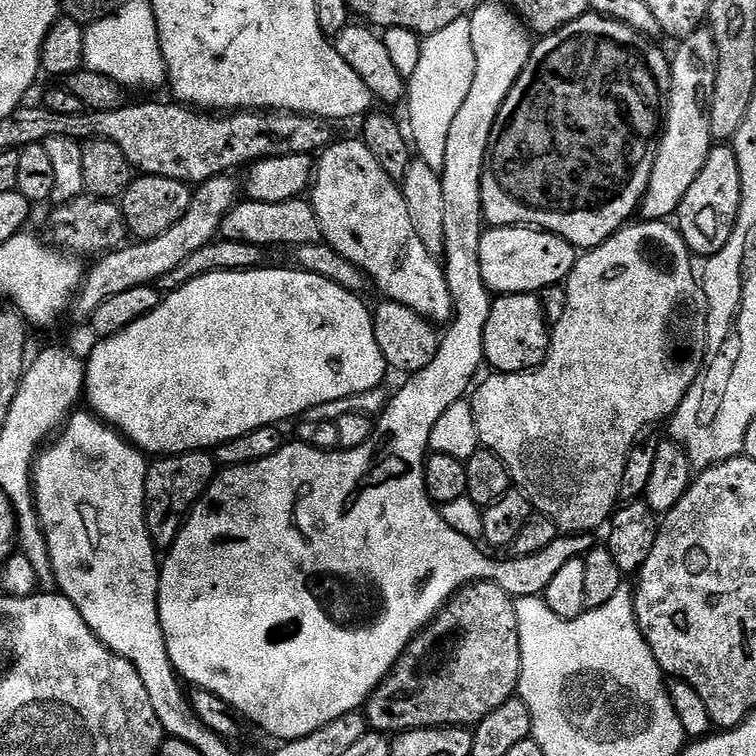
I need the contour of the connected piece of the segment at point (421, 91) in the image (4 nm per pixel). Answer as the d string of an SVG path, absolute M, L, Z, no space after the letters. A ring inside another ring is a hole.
M467 18L450 22L450 26L438 30L438 34L423 37L422 58L418 58L418 67L406 80L406 128L415 155L435 172L443 172L446 166L446 137L462 102L466 102L466 94L470 94L475 69L474 42L470 38Z

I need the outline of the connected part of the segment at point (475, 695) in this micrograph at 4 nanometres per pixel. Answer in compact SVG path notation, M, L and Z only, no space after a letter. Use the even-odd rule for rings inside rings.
M475 580L464 588L456 591L443 610L424 628L417 632L416 636L406 646L406 650L398 658L398 662L388 672L388 677L379 684L372 696L364 705L362 711L367 719L371 731L381 734L399 734L401 732L413 732L416 728L462 728L475 726L490 714L490 710L498 710L502 702L506 702L512 696L517 695L520 687L520 639L518 638L518 618L516 617L516 600L510 595L509 589L502 584L495 584L492 580Z

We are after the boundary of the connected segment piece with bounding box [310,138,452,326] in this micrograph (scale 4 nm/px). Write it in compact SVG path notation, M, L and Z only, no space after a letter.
M363 139L339 140L319 153L310 189L310 203L314 214L318 214L323 243L329 244L338 254L342 254L342 258L361 268L369 281L385 292L383 295L387 299L410 306L410 310L437 326L447 325L452 318L452 299L450 286L446 286L444 265L430 254L430 250L426 250L426 246L422 246L422 238L418 238L418 230L414 230L414 222L410 222L410 210L406 210L399 183L392 180L382 166L378 166L378 158L370 154Z

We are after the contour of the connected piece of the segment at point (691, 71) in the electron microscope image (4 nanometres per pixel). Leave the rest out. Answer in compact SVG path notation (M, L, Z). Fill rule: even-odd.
M701 26L677 44L680 45L677 46L676 53L673 51L670 56L672 88L666 101L666 115L662 120L662 135L658 140L654 170L638 209L639 219L644 222L664 222L679 213L682 198L686 198L690 186L694 186L694 178L702 174L702 166L706 166L706 158L714 146L708 113L714 94L714 82L718 78L718 46L714 42L714 34L707 27Z

